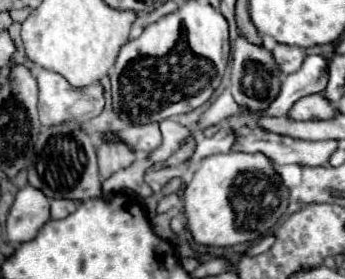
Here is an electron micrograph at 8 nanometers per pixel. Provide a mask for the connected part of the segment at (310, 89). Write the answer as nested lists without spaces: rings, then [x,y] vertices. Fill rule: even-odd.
[[[322,55],[306,57],[306,61],[302,63],[302,67],[296,73],[284,77],[278,97],[264,111],[260,111],[260,115],[268,115],[268,117],[288,115],[288,111],[296,99],[300,99],[304,95],[320,93],[326,87],[326,81],[328,81],[326,57],[322,57]]]

